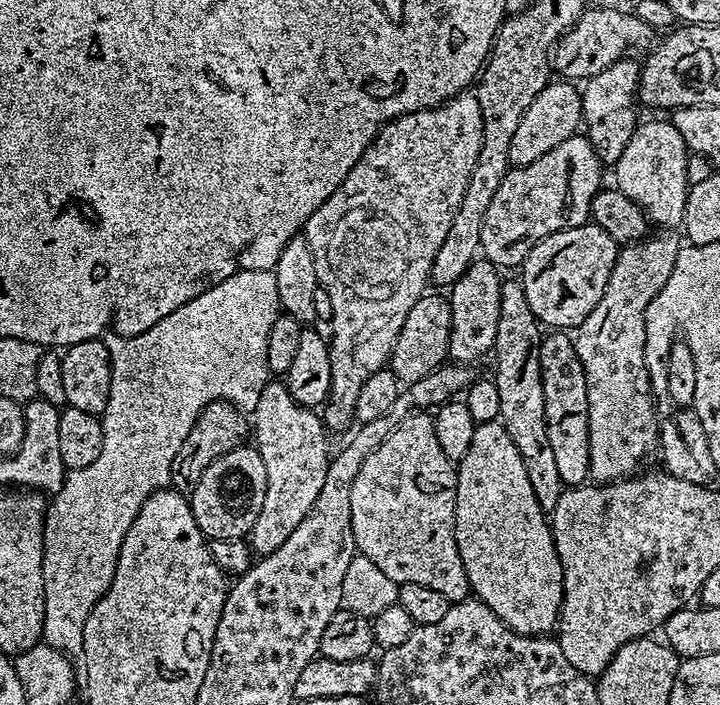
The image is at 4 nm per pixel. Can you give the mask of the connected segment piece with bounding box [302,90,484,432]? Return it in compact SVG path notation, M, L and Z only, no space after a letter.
M471 91L459 92L436 108L423 108L402 114L380 129L372 144L358 158L354 170L346 174L342 186L310 214L302 235L314 254L314 270L319 287L326 290L333 306L330 321L330 390L322 408L325 429L340 432L354 420L354 402L362 382L389 363L392 347L410 306L425 295L429 287L434 254L446 242L450 224L466 194L466 186L474 174L478 154L482 150L484 122L482 106Z

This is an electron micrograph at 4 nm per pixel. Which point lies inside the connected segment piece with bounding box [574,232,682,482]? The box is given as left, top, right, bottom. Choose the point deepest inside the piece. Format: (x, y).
(624, 430)

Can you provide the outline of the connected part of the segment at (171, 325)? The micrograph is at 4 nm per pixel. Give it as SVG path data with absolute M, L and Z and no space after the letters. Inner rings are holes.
M248 268L236 271L222 282L210 286L198 298L190 298L186 306L178 306L174 314L166 314L162 322L150 326L142 334L120 336L109 331L103 337L110 358L110 398L106 402L100 425L102 450L90 466L71 469L64 484L51 497L44 517L44 635L43 643L69 658L84 651L86 618L94 606L110 590L122 538L130 530L130 522L142 508L142 502L159 488L172 483L170 470L178 446L186 442L190 426L207 404L214 400L228 400L245 413L255 413L258 398L270 382L266 362L266 338L270 326L282 309L278 298L278 282L271 271Z

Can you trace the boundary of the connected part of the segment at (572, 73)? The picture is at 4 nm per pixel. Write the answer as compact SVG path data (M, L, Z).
M589 7L580 16L579 22L556 41L550 59L553 69L557 73L561 72L565 81L585 82L625 59L631 53L628 52L631 48L647 49L653 43L652 35L652 25L647 20L640 19L639 15L632 13L631 16L630 13L619 12L616 8Z

